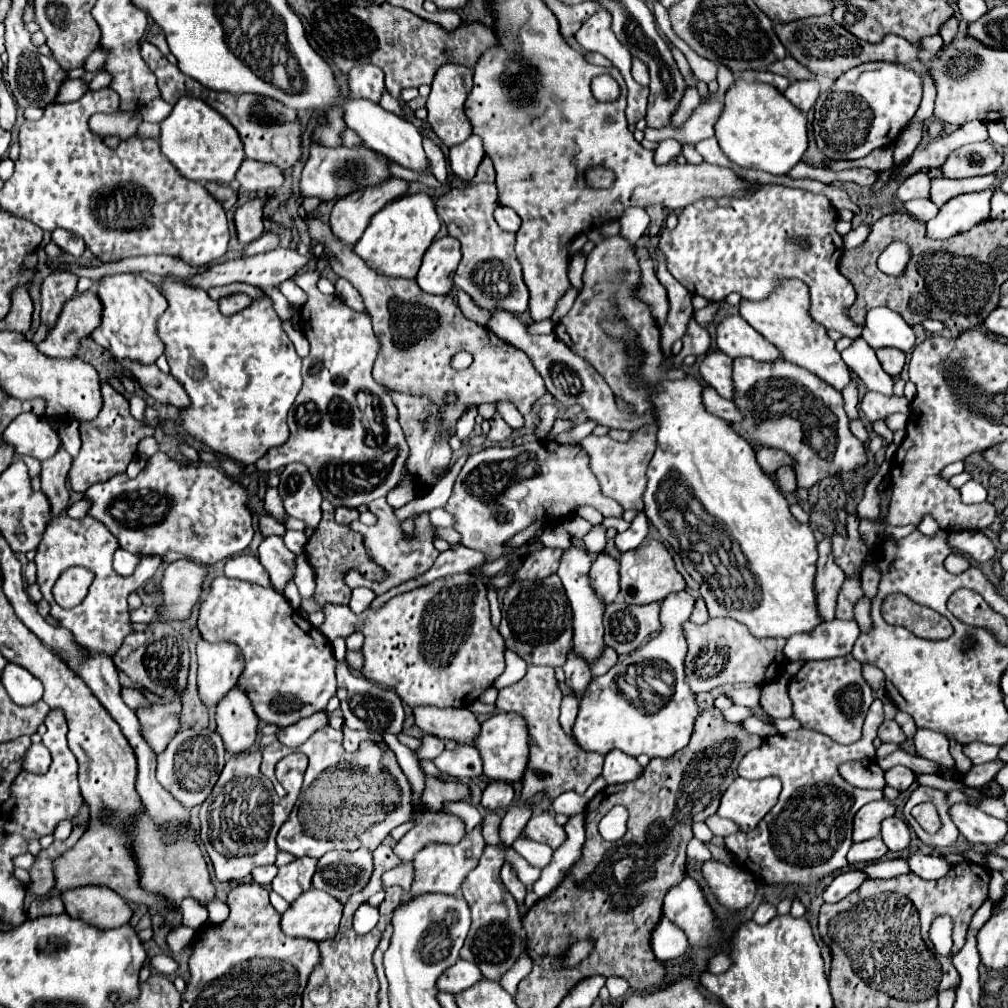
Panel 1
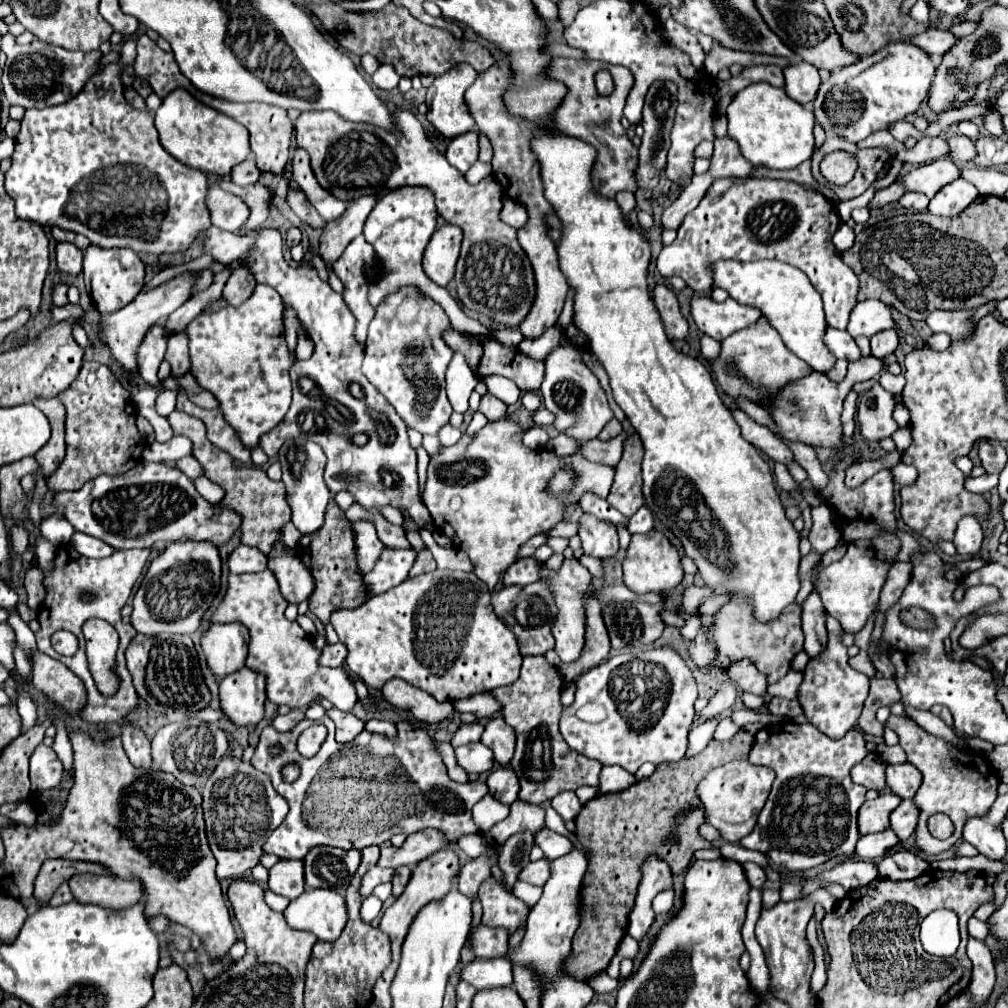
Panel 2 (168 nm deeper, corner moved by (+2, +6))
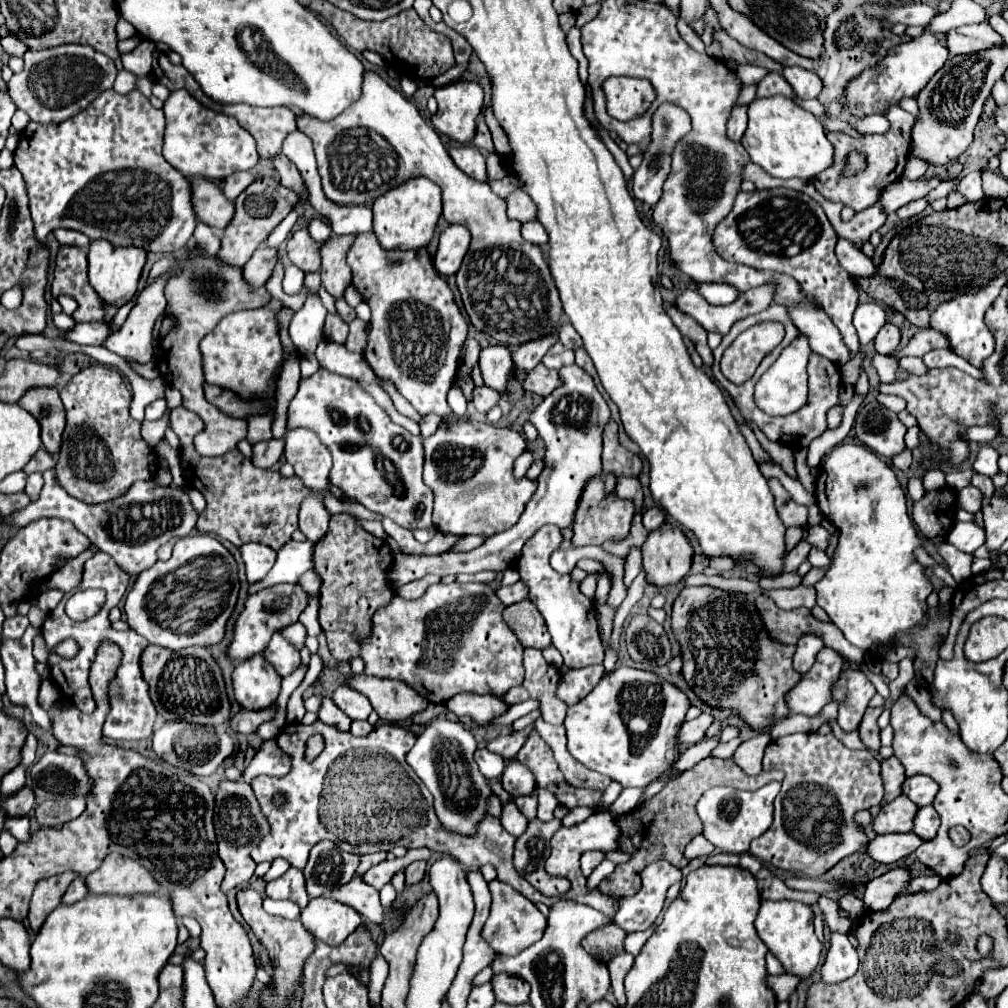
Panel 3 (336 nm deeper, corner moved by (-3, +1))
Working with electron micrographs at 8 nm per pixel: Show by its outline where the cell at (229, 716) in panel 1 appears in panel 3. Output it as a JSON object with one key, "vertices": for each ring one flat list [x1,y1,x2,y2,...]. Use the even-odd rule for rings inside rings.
{"vertices":[[262,654,240,662,232,672,234,694,244,710,268,708,280,694,280,682,282,678]]}

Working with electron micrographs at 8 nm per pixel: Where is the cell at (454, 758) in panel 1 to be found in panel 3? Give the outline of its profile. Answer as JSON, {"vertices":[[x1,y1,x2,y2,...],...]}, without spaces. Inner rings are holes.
{"vertices":[[488,748,476,750,474,760,476,760,480,772,482,772,488,780,496,780,496,778,500,778,502,772,504,772,504,768,506,768,504,758,498,756,498,754,494,754,494,752,490,752]]}

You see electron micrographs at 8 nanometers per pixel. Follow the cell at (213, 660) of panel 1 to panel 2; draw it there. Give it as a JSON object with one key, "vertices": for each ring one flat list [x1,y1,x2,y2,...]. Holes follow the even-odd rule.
{"vertices":[[241,623,211,625,201,637,201,649,207,659,207,667,217,679,235,673,245,667,249,633]]}

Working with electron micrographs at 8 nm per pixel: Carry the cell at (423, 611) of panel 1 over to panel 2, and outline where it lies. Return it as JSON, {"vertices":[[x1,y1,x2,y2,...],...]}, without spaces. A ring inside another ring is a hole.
{"vertices":[[435,569,431,573,425,573,425,575,419,575,419,577,409,577,405,579,401,585,381,593,381,595,375,595,371,599,367,599,361,607,357,609,339,609,331,623,337,627,337,635,339,635,339,641,345,643,349,647,349,655,347,655,347,667,351,671,351,675,359,677,361,681,365,681,365,685,369,689,381,689,381,685,385,685,387,681,395,679,395,677,401,677,405,679,407,683,411,683,413,687,419,687,427,693,431,693,437,701,457,701,457,699,465,699,465,697,471,697,471,695,477,695,477,693,483,693,483,691,491,691,495,687,501,687,501,685,511,685,517,677,519,677,519,669,521,669,521,653,519,653,519,647,517,647,517,639,515,635,507,629,507,625,493,613,493,607,491,607,491,595,489,595,489,589,487,585,475,575,475,573,465,573,465,571,449,571,449,569]]}

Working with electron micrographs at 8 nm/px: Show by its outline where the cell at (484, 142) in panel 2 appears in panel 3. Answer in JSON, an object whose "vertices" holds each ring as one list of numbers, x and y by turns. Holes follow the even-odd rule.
{"vertices":[[482,116,478,118,478,128,476,128,474,144,476,144,480,150,486,150,486,152,492,152,492,150,494,150,490,130,488,130,488,126,486,126,486,122,484,122,484,118,482,118]]}

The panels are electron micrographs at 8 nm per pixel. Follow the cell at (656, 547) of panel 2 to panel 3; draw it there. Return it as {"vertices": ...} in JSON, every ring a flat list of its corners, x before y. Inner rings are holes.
{"vertices":[[666,522,648,534,642,546,642,556,648,582,658,588,666,588,678,584,688,574,694,548,680,526]]}

